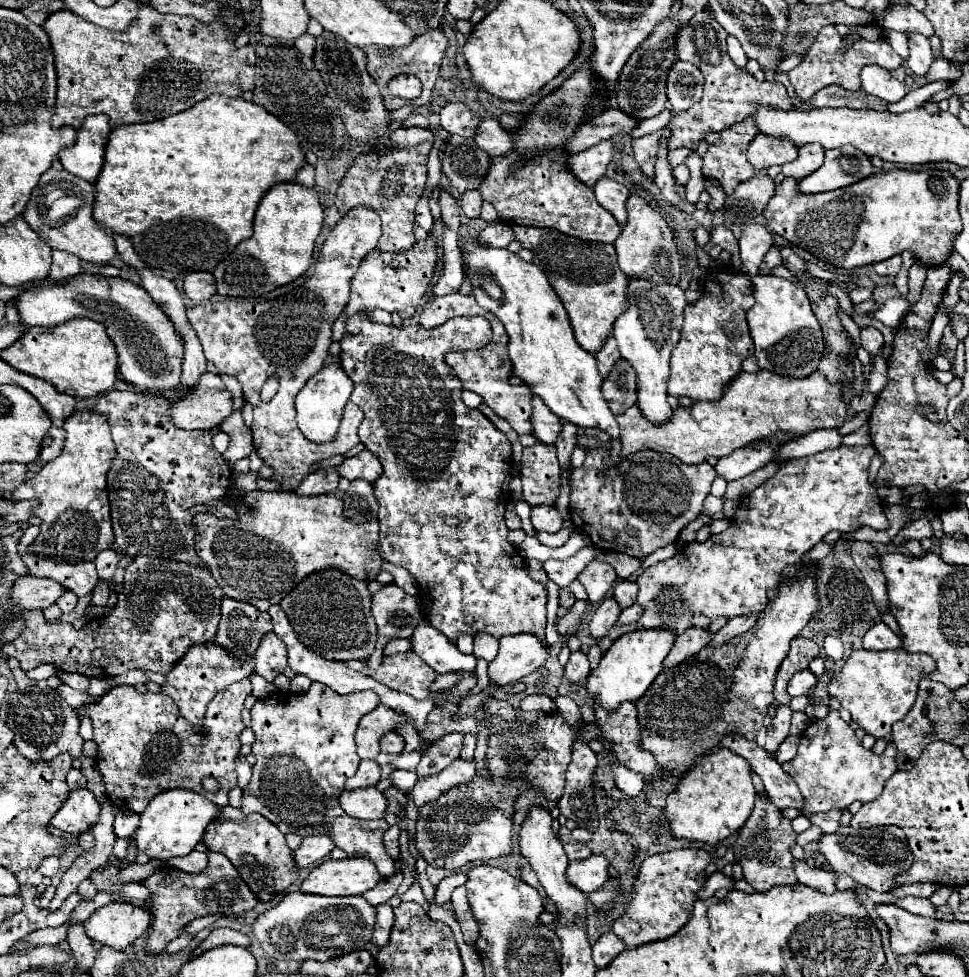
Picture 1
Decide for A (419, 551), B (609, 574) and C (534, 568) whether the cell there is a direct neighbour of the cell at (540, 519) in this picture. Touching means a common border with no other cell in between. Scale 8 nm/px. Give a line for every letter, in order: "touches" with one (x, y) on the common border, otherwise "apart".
A: apart
B: apart
C: apart

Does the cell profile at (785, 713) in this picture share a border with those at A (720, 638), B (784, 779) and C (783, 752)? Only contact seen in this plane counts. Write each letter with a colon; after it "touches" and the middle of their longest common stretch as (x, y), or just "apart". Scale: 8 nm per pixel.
A: apart
B: touches (768, 752)
C: touches (779, 744)

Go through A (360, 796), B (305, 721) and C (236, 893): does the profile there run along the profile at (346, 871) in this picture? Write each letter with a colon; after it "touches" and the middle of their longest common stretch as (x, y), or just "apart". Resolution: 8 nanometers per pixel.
A: apart
B: touches (369, 860)
C: apart

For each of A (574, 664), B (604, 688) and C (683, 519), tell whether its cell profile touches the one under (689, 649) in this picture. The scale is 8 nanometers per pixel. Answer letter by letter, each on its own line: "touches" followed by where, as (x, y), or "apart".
A: apart
B: touches (667, 653)
C: apart

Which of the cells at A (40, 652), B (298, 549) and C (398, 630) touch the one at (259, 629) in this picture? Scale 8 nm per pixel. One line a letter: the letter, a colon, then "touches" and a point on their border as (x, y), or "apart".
A: touches (219, 619)
B: touches (246, 602)
C: apart

